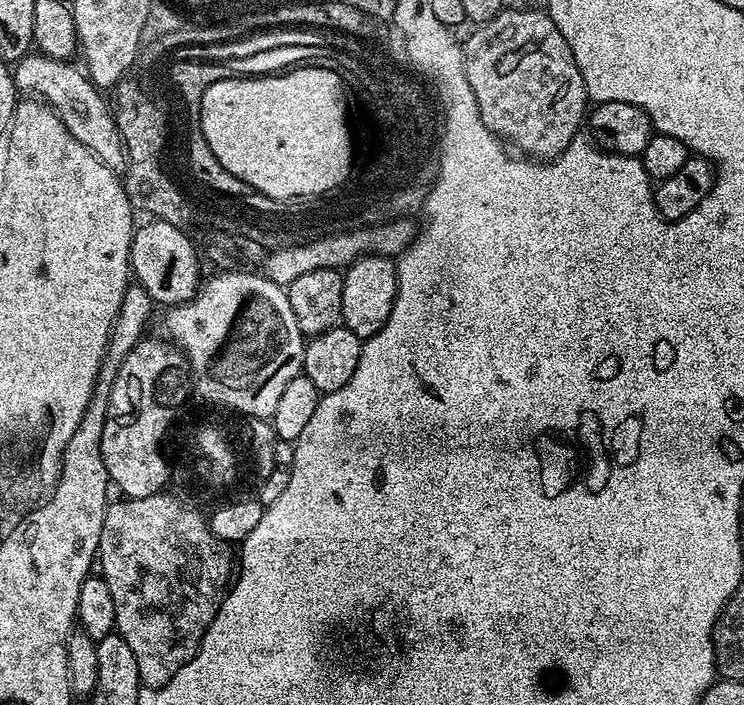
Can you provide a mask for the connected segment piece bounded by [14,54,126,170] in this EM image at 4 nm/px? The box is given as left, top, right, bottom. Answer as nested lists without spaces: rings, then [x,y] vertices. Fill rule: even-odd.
[[[29,54],[15,65],[14,83],[21,93],[35,93],[37,97],[43,98],[58,114],[60,121],[68,127],[70,134],[74,134],[74,138],[78,138],[78,142],[90,149],[105,166],[113,170],[123,169],[126,164],[126,149],[113,109],[109,101],[107,104],[100,97],[103,96],[101,89],[73,64],[67,60],[55,60],[52,56]]]

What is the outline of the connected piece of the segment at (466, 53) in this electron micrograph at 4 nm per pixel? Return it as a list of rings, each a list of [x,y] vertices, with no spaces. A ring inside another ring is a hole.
[[[508,6],[490,22],[473,27],[471,30],[473,32],[469,34],[468,41],[462,44],[462,71],[465,78],[468,79],[468,88],[476,99],[478,119],[484,123],[485,128],[492,131],[493,136],[500,137],[501,140],[511,146],[513,144],[516,150],[523,153],[525,157],[547,162],[553,160],[556,156],[560,156],[562,150],[566,150],[566,146],[570,146],[572,139],[581,131],[582,125],[586,120],[586,113],[590,108],[590,103],[588,104],[588,84],[584,81],[585,73],[577,66],[574,54],[570,50],[566,38],[562,38],[556,23],[548,17],[547,11],[540,9],[539,12],[536,8],[512,8],[512,6]]]

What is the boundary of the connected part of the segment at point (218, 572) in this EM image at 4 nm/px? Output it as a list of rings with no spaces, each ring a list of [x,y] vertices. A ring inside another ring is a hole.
[[[161,490],[146,498],[113,499],[102,522],[98,553],[99,571],[114,598],[115,631],[134,650],[140,683],[146,688],[161,688],[196,656],[234,576],[233,549],[231,552],[231,547],[213,534],[207,519],[200,517],[195,507],[166,493]]]

